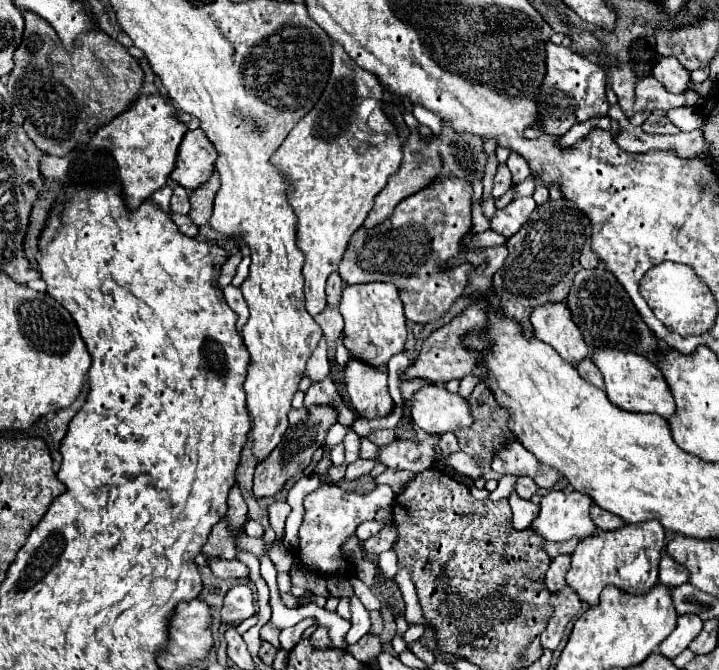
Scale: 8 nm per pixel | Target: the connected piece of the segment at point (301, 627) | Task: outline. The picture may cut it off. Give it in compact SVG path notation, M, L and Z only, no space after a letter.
M306 618L306 620L298 622L296 626L282 630L282 632L280 632L280 642L282 642L282 648L284 648L284 650L290 650L292 646L296 646L296 642L302 638L302 632L304 632L306 628L314 626L314 624L316 624L316 618Z

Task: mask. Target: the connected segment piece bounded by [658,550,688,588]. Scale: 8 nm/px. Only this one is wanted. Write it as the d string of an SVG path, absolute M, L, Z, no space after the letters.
M666 550L662 552L662 562L660 562L660 578L658 578L664 586L682 586L688 582L688 570L684 570L684 566L680 566L678 562L674 562L672 558L668 558Z

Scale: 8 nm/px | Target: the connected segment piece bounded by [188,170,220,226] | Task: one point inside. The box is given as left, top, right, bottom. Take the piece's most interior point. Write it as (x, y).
(201, 199)

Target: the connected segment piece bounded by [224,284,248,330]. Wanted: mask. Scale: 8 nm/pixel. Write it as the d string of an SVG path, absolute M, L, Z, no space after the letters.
M228 284L224 288L224 298L226 298L228 306L238 314L238 330L240 330L246 324L246 320L248 320L248 306L246 306L246 300L242 296L242 290Z

